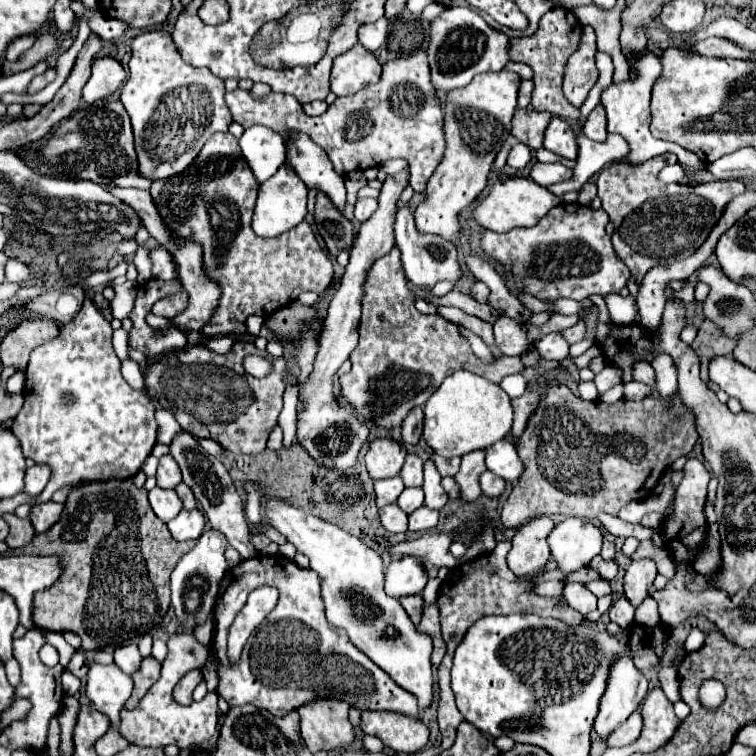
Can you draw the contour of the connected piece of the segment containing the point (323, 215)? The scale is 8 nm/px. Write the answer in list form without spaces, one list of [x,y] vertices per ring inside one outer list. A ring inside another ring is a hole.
[[[326,194],[316,196],[316,212],[314,220],[318,226],[320,236],[324,238],[328,250],[332,256],[338,256],[340,250],[352,250],[356,232],[354,224],[344,216],[342,210],[338,210]]]

